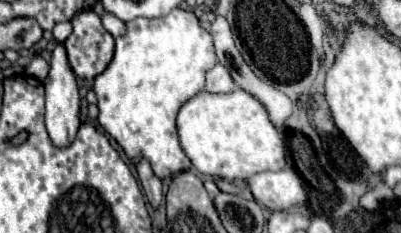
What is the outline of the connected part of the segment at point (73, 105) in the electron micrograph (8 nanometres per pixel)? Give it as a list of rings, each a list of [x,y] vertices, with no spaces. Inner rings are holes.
[[[58,43],[50,57],[50,71],[44,81],[45,90],[45,126],[48,135],[56,147],[68,147],[80,127],[80,95],[78,95],[78,83],[76,75],[68,63],[68,55],[62,43]]]

